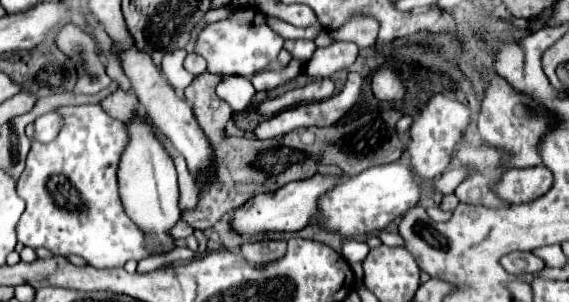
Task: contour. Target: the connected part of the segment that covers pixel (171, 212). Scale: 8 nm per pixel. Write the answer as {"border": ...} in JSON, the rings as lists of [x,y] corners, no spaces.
{"border":[[[137,113],[127,125],[129,147],[123,149],[117,167],[117,187],[121,195],[121,203],[129,219],[145,233],[145,243],[149,255],[163,255],[175,249],[175,239],[169,231],[179,221],[179,185],[177,171],[171,163],[171,155],[163,147],[159,139],[159,129],[151,123],[151,119],[143,113]]]}

